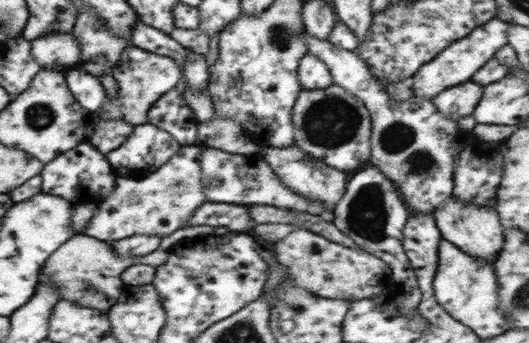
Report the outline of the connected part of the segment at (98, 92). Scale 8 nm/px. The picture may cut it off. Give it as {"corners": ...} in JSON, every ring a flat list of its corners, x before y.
{"corners":[[82,67,70,69,65,79,76,100,88,110,98,110,107,98,107,92,99,77,95,77]]}

